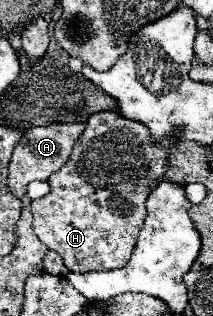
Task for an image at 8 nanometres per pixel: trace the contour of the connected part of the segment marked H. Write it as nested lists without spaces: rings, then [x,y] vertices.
[[[119,111],[95,113],[75,143],[67,165],[51,175],[51,191],[31,203],[35,235],[63,257],[69,271],[85,273],[123,267],[147,217],[145,201],[151,181],[165,177],[169,153],[177,141],[179,129],[155,143],[147,125],[139,121],[131,121]]]

